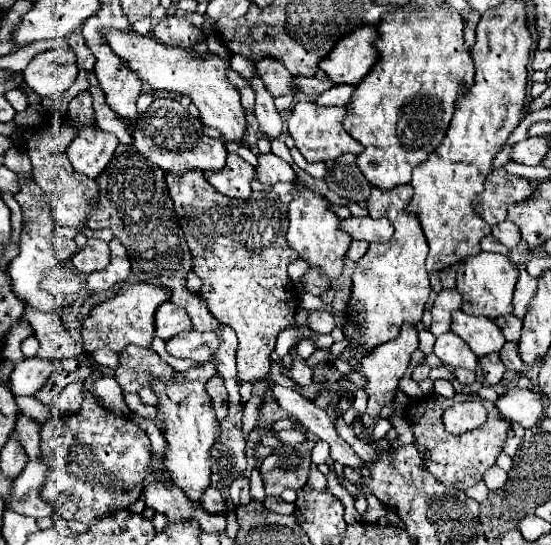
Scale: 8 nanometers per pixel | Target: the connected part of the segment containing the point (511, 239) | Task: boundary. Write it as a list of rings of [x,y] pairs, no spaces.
[[[509,220],[495,224],[495,226],[493,226],[493,236],[495,236],[503,246],[507,246],[509,250],[519,244],[519,234],[515,232],[515,226],[513,226]]]

